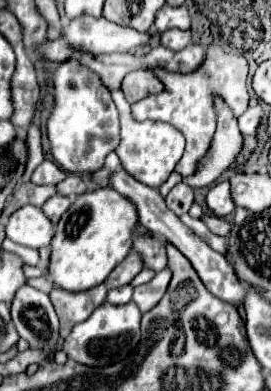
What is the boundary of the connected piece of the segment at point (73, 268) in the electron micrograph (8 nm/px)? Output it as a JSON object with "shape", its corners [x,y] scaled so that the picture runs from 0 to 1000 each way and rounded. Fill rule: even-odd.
{"shape":[[[413,478],[303,494],[273,524],[229,550],[185,621],[185,673],[170,703],[236,744],[295,749],[369,729],[406,693],[472,652],[487,632],[487,591],[509,565],[494,524],[435,499]]]}

